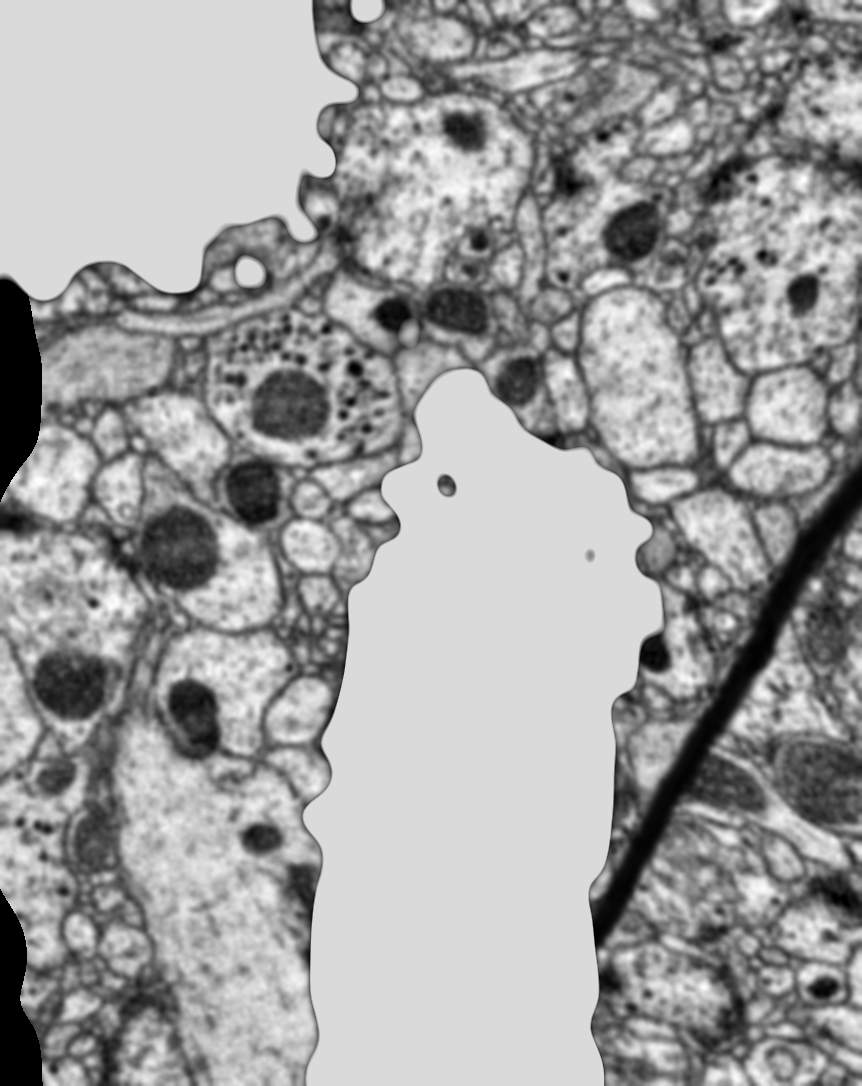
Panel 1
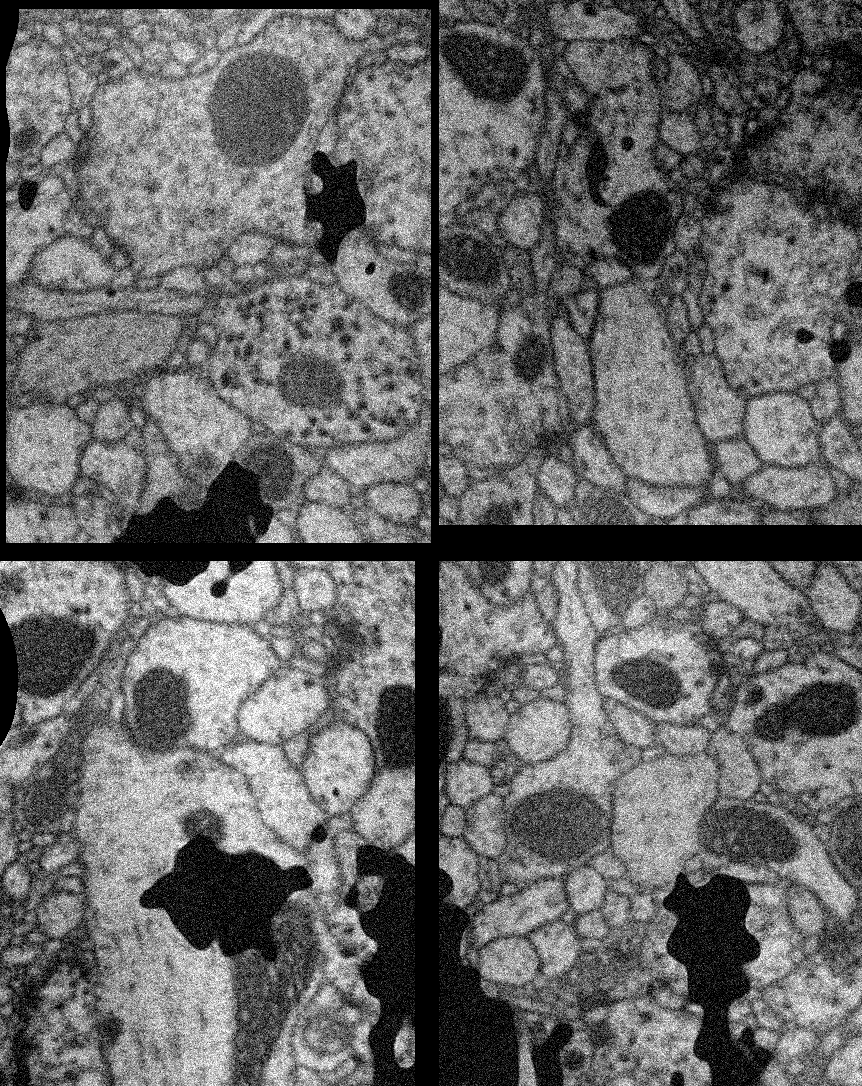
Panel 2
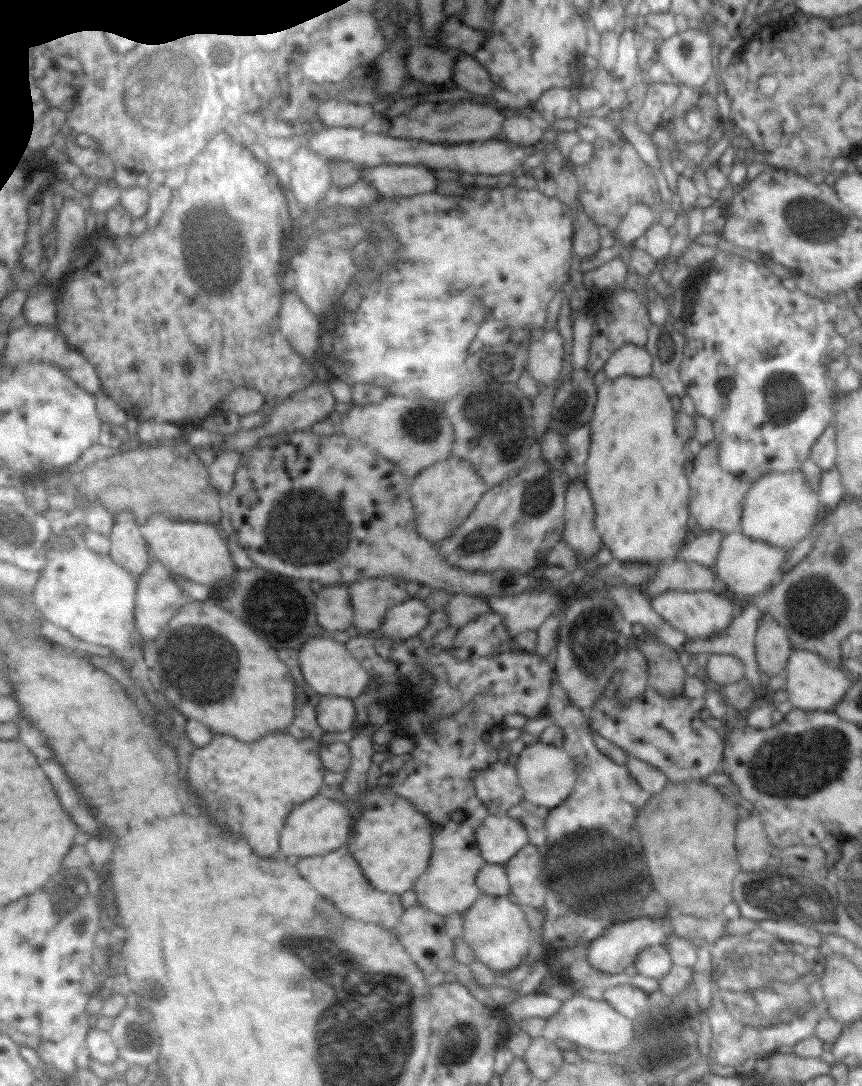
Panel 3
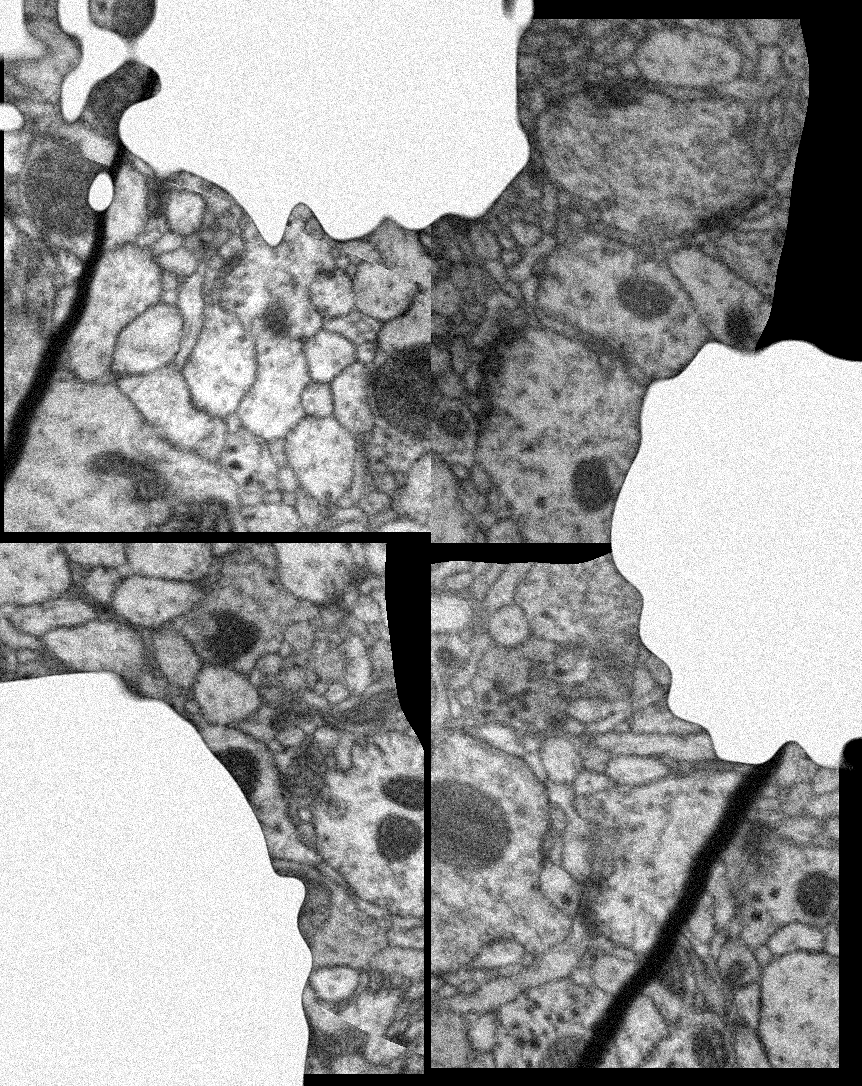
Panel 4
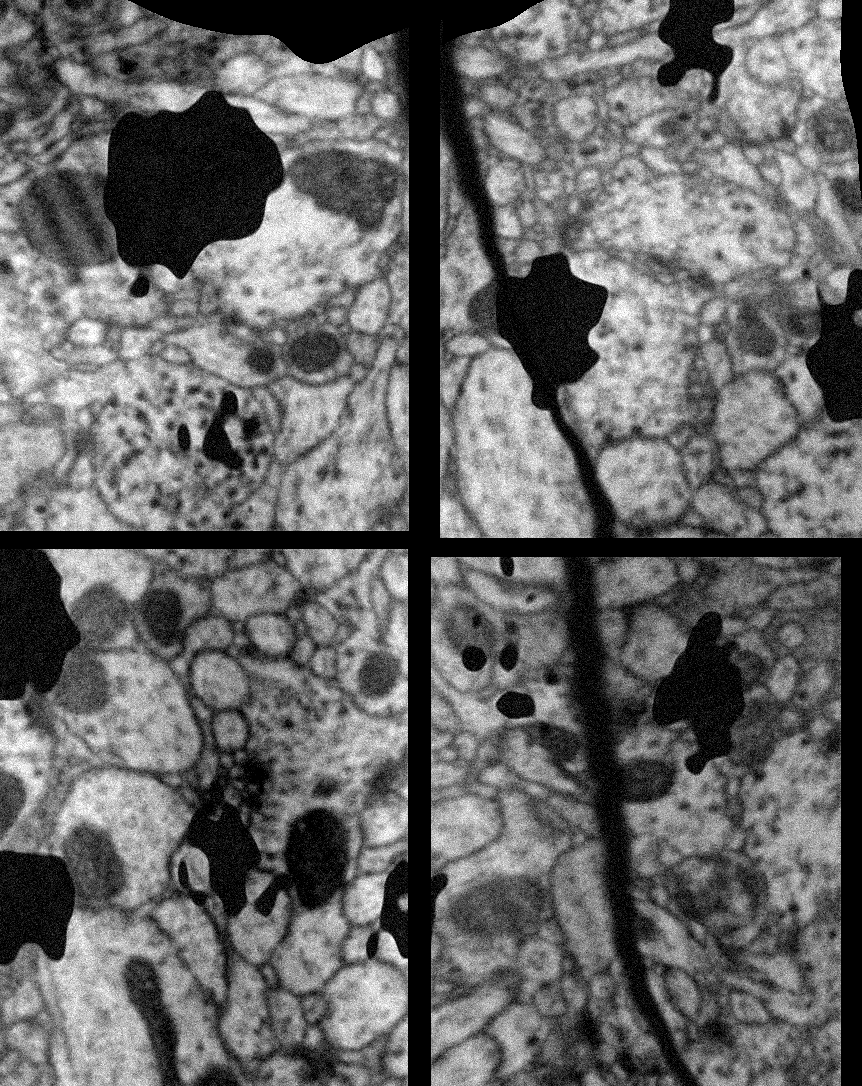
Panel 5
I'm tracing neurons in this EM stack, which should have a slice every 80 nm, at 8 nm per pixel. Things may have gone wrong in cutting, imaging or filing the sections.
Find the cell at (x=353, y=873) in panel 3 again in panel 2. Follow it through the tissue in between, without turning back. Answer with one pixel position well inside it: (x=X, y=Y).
(x=286, y=807)

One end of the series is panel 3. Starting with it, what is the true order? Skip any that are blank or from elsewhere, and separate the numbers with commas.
3, 4, 1, 2, 5

